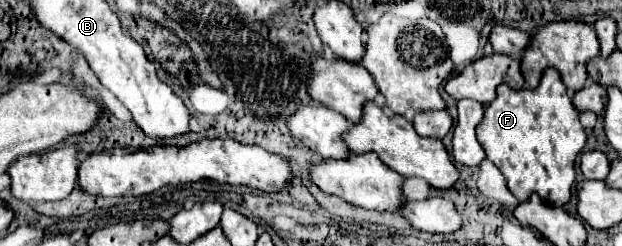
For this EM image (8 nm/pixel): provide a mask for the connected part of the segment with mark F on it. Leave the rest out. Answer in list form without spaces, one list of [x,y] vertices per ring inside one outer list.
[[[546,69],[542,75],[542,81],[536,89],[520,89],[514,91],[508,85],[498,87],[496,99],[486,107],[484,121],[478,127],[478,139],[484,145],[486,157],[500,169],[500,173],[506,177],[510,193],[520,201],[526,203],[532,193],[542,197],[542,201],[548,201],[552,205],[566,205],[572,195],[572,185],[576,179],[576,157],[586,145],[586,131],[582,123],[578,121],[578,109],[572,105],[572,97],[562,83],[556,69]]]

